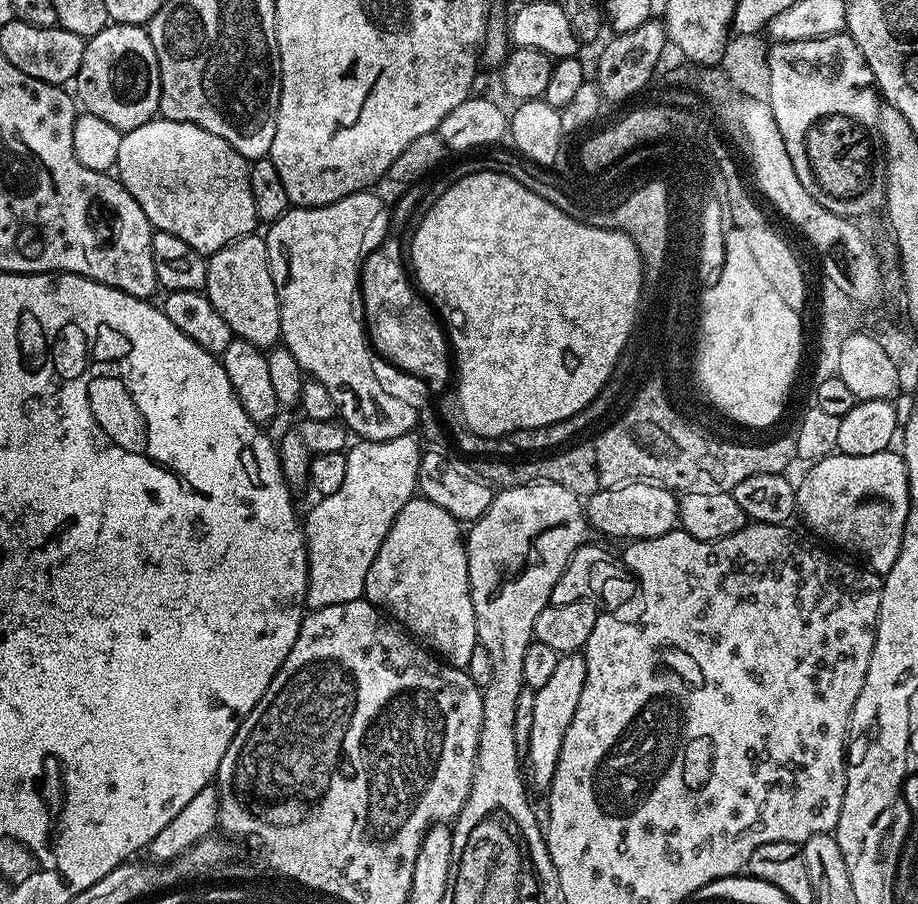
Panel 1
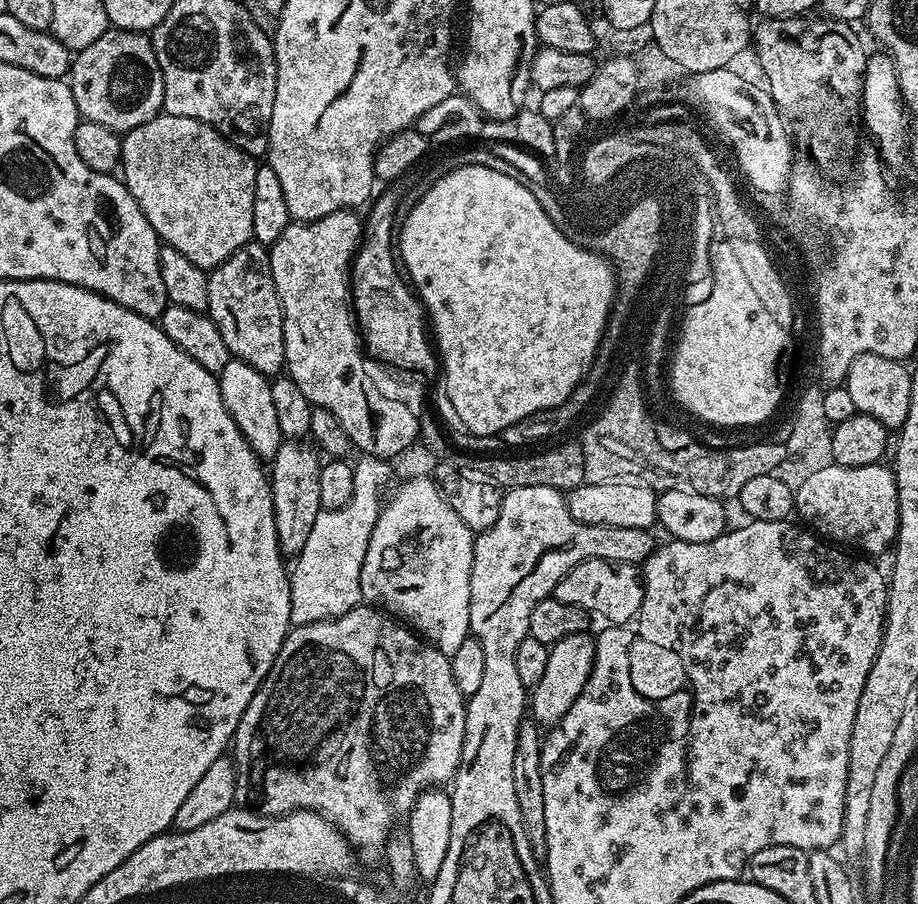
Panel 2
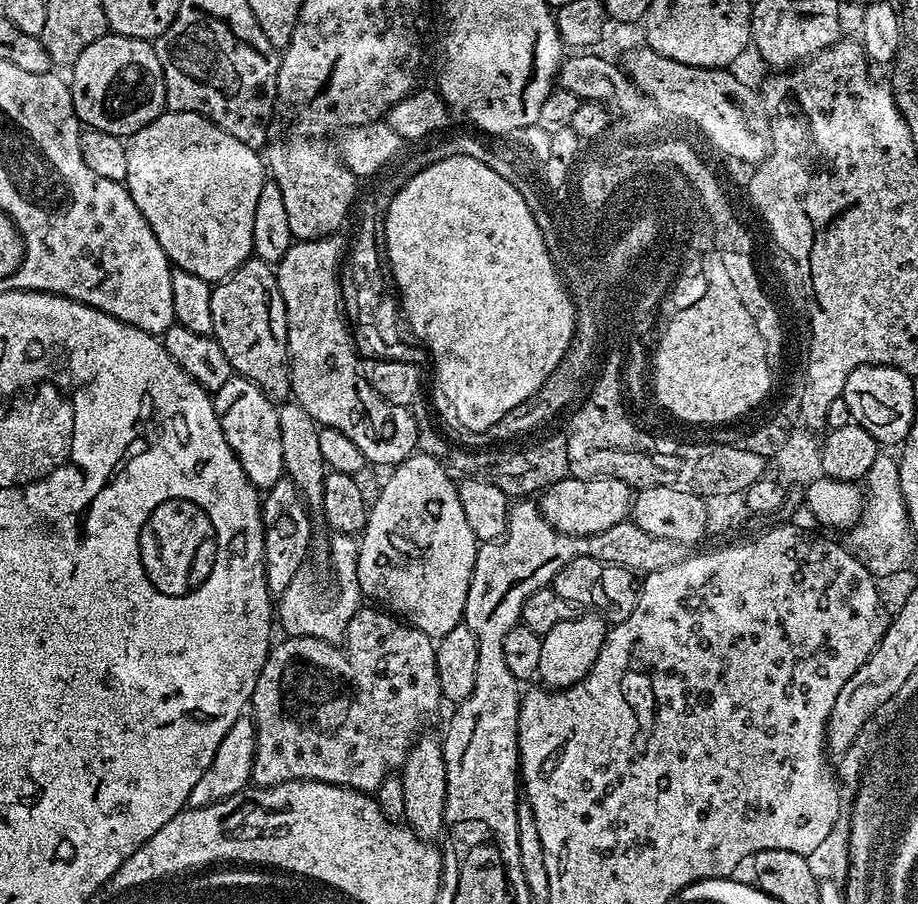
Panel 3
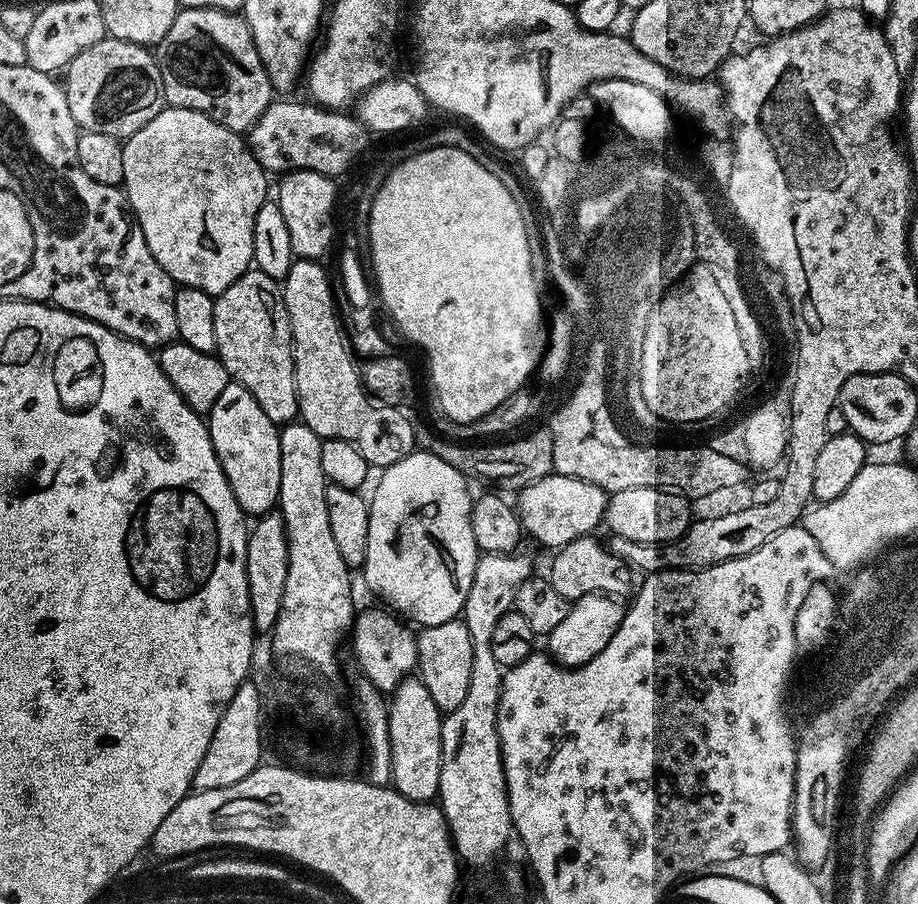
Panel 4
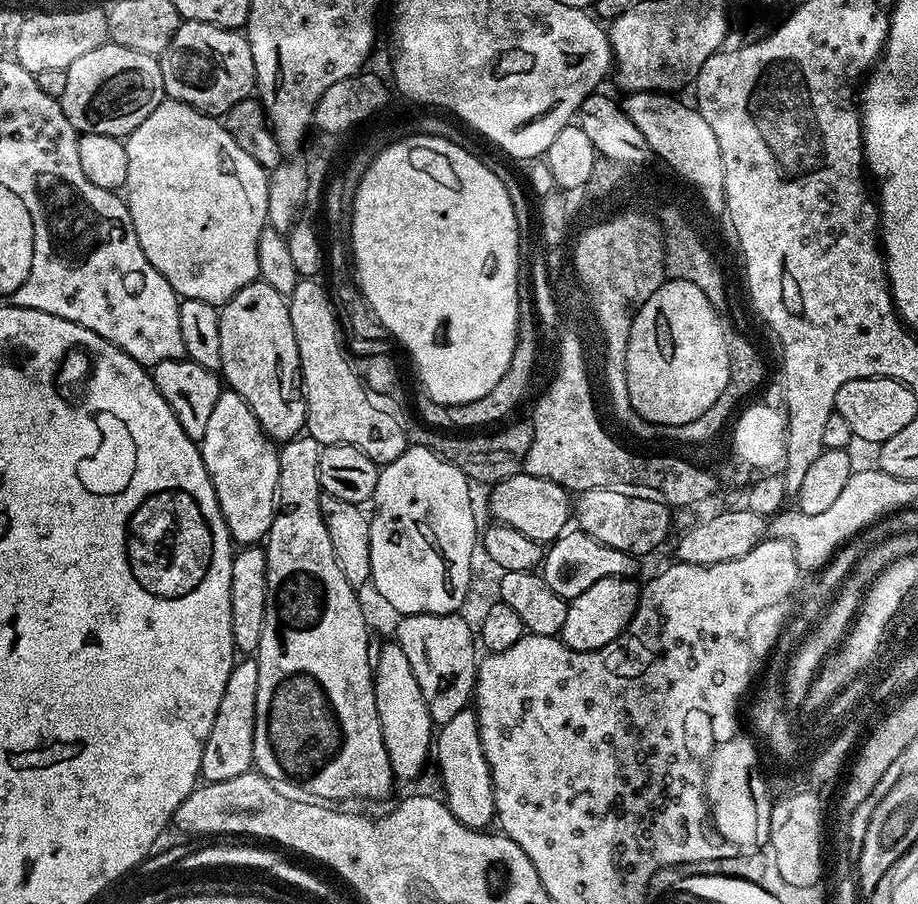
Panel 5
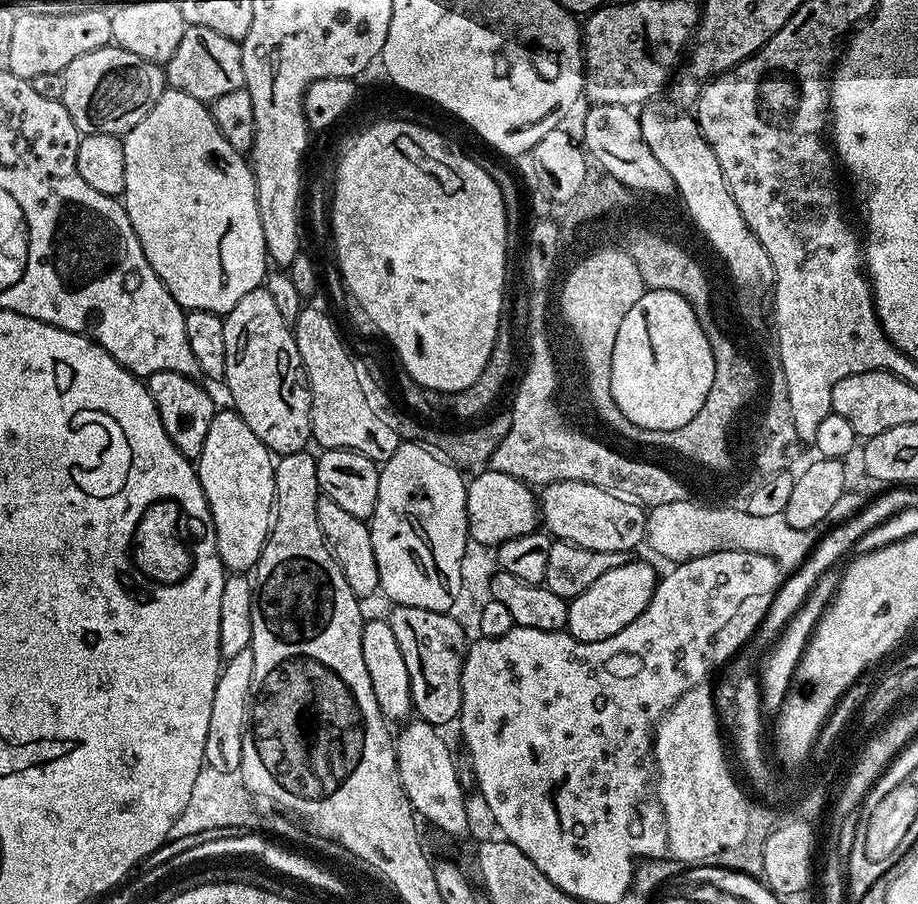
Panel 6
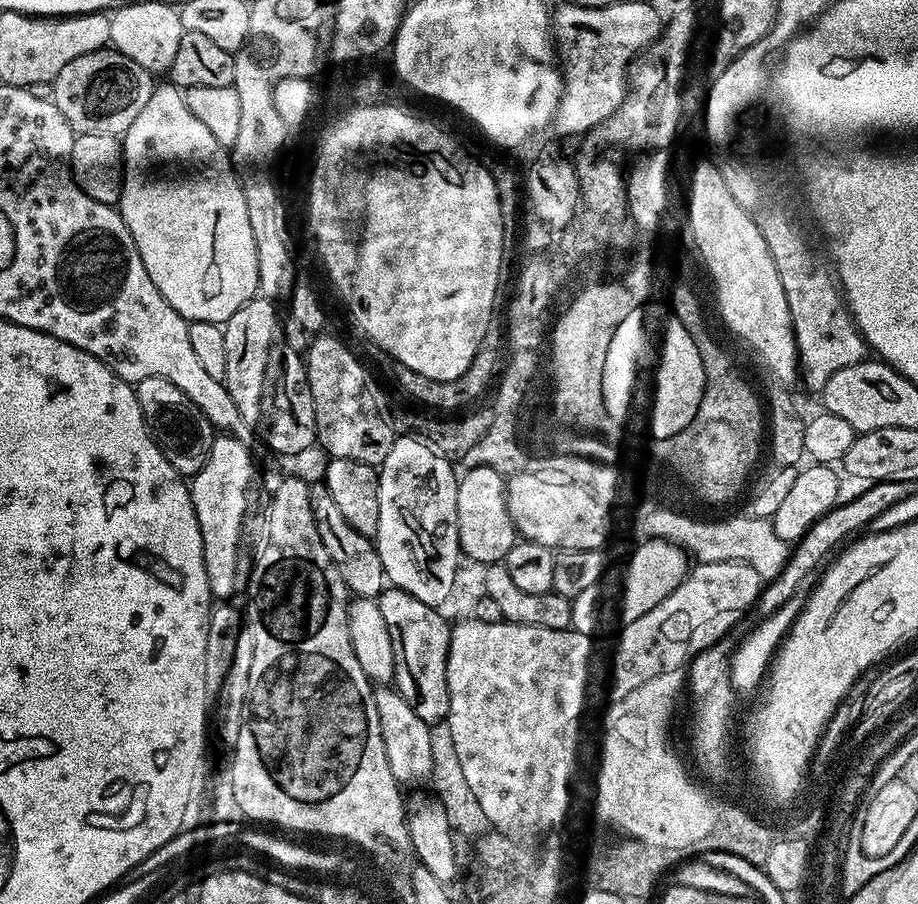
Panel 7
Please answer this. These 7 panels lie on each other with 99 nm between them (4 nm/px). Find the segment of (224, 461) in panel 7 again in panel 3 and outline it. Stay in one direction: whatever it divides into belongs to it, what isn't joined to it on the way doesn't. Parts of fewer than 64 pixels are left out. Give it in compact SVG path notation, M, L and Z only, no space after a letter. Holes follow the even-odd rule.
M233 375L214 393L216 413L222 426L222 434L226 434L226 442L232 455L238 458L246 478L257 490L266 490L274 486L285 475L282 458L282 430L278 430L280 413L277 405L254 382Z

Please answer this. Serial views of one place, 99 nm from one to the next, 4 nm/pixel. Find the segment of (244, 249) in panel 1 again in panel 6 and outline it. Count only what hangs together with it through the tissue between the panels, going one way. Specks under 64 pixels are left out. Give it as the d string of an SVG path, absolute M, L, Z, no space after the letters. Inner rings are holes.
M261 286L245 294L224 316L226 330L226 370L223 383L228 384L232 395L231 407L258 434L269 452L277 457L289 456L305 451L312 440L312 394L308 390L306 377L302 371L298 346L293 329L282 319L278 305L269 294L267 287Z

